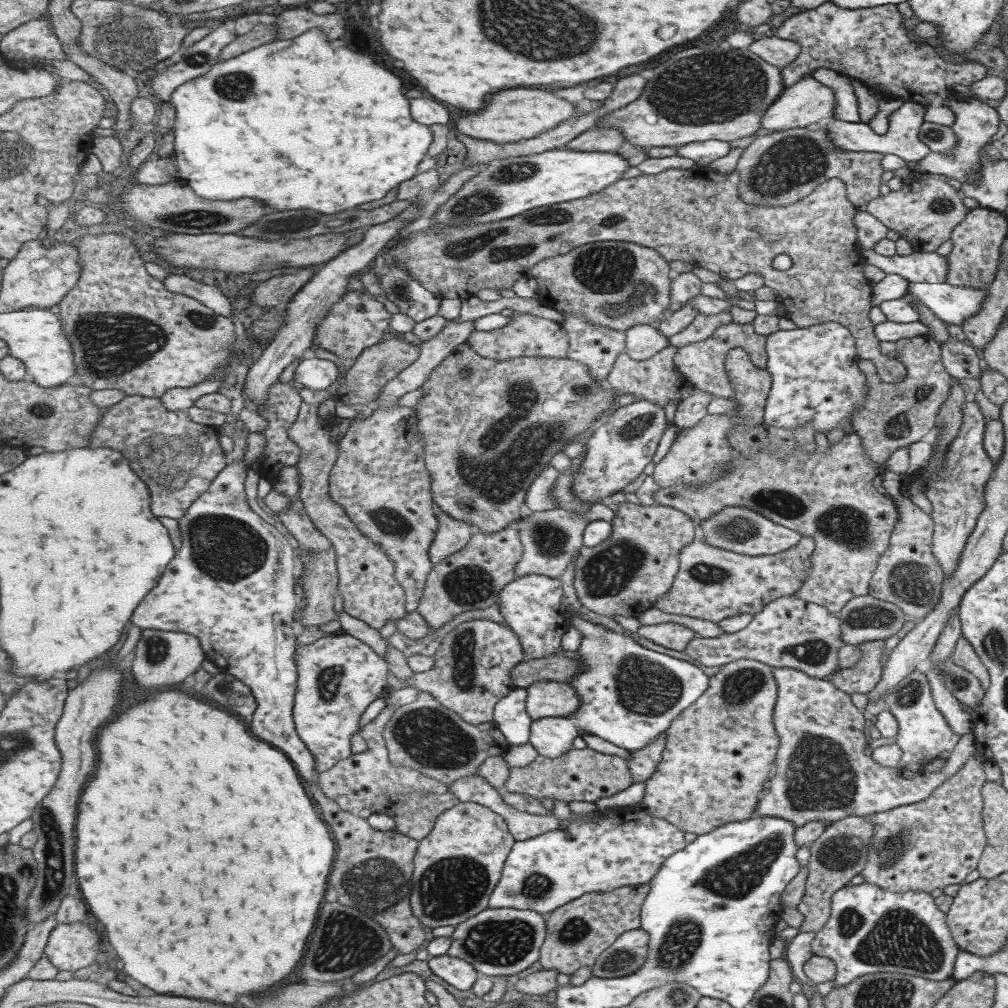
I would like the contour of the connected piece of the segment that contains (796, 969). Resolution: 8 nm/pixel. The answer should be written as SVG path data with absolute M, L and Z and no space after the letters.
M815 931L801 932L798 933L785 944L783 950L783 959L788 962L794 980L802 981L811 985L811 990L817 991L815 984L805 976L802 966L803 963L812 956L810 953L810 942L813 940Z

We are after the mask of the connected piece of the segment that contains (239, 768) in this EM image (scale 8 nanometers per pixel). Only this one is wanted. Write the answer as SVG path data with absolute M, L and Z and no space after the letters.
M179 690L153 692L141 704L131 704L101 730L101 770L97 770L97 778L89 782L89 790L85 790L85 802L81 802L77 820L77 878L91 912L105 924L103 929L107 930L109 944L125 962L127 975L159 994L175 992L187 998L223 1002L225 1006L235 1006L241 996L265 994L295 972L301 964L307 940L315 930L337 854L336 839L331 838L327 824L319 818L291 759L249 730L239 715L233 716L232 712L219 710L211 702Z

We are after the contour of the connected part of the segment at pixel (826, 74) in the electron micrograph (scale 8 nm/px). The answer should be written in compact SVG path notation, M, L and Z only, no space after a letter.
M820 68L810 74L817 82L833 90L835 97L834 118L843 122L860 121L855 95L849 79L838 72Z

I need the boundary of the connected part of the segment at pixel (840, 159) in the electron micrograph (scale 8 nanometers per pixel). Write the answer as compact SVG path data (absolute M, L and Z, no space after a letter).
M822 122L809 127L773 131L756 137L742 149L734 169L739 177L736 184L737 194L743 202L755 206L787 206L807 196L818 184L830 178L838 178L843 181L846 188L848 202L857 208L863 208L879 195L879 180L883 172L880 167L881 157L882 154L878 152L851 152L833 146L826 136Z

